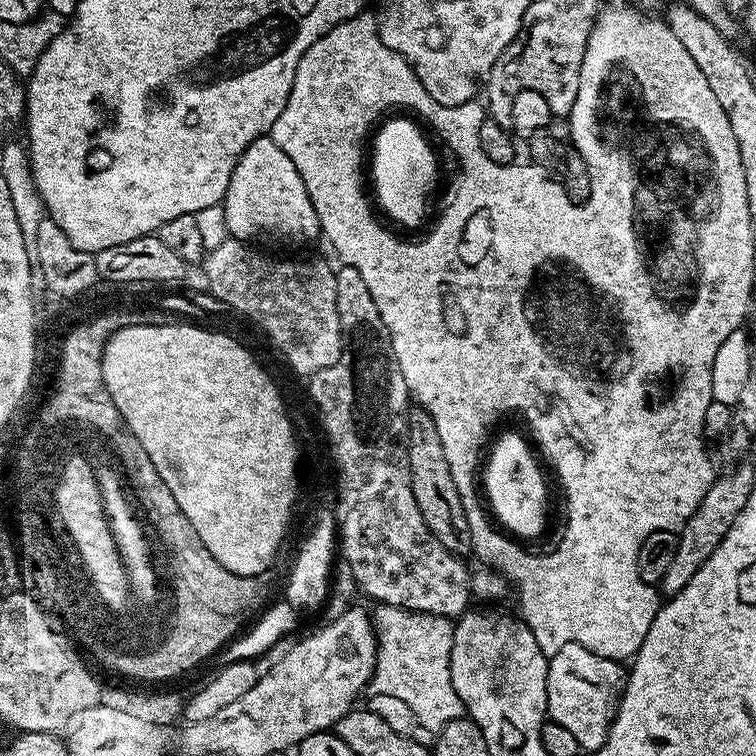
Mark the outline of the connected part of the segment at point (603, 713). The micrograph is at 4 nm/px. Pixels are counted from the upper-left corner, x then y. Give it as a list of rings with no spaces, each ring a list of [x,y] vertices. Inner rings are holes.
[[[567,644],[562,650],[551,653],[548,661],[548,716],[551,723],[566,726],[578,738],[581,749],[591,754],[608,740],[608,725],[614,715],[614,709],[620,704],[620,697],[626,683],[626,672],[617,661],[607,660],[591,652],[581,644]]]

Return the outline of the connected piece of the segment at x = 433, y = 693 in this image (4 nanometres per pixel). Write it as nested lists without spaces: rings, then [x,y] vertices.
[[[380,606],[377,609],[374,612],[374,627],[378,647],[371,695],[394,694],[394,698],[402,698],[402,702],[414,710],[421,729],[439,730],[451,720],[461,719],[466,709],[450,678],[453,621],[447,616],[405,611],[403,608]]]

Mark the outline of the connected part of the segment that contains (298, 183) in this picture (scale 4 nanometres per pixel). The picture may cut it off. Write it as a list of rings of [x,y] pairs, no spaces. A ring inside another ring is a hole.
[[[271,135],[259,136],[242,154],[230,186],[222,201],[224,221],[229,237],[245,242],[285,240],[288,244],[304,244],[320,236],[320,219],[310,202],[306,182],[292,161],[292,153]]]

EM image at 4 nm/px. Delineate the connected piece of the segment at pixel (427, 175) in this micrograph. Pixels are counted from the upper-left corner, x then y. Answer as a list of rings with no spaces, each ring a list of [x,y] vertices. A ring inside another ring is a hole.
[[[406,118],[385,119],[370,144],[370,178],[383,210],[402,226],[418,225],[438,176],[438,160],[421,130]]]

